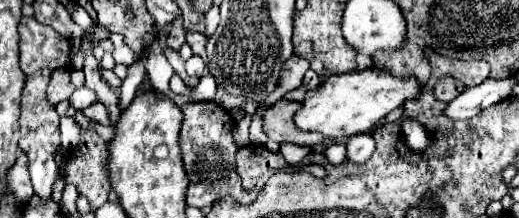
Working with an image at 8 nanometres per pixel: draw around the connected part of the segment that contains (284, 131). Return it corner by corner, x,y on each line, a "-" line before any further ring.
278,99
272,107
264,111
264,133
268,139
278,143
296,143
306,147
316,147
326,141
322,133
304,133
294,125
294,115
302,103
290,99

